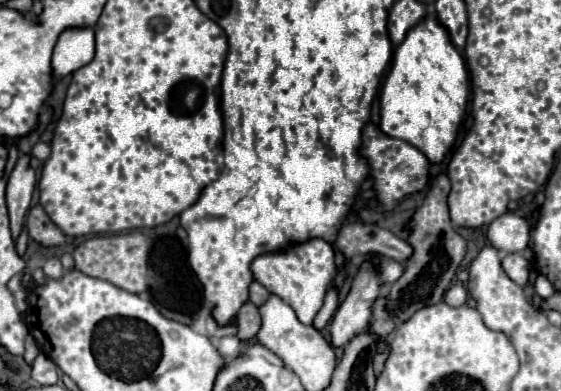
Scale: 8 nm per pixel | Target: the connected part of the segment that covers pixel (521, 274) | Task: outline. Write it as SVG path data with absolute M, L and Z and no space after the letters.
M506 253L502 255L502 267L506 275L518 283L526 285L528 283L528 271L530 271L530 261L522 253Z

